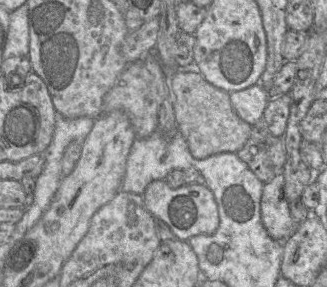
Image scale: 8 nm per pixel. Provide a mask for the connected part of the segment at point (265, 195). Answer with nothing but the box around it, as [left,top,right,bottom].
[261,173,297,241]

